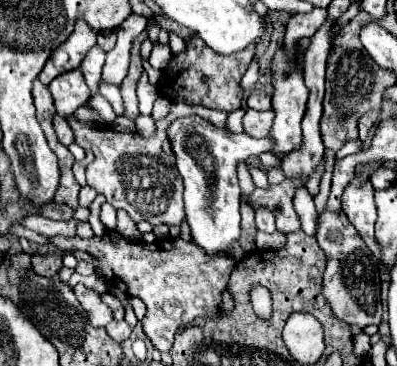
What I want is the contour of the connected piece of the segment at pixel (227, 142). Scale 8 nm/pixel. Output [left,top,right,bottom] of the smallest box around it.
[168,116,270,260]

